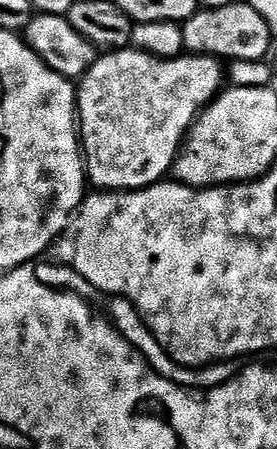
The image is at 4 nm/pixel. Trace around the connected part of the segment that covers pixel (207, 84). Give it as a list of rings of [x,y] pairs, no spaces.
[[[183,54],[175,58],[175,60],[161,60],[155,56],[148,58],[148,74],[134,74],[134,78],[100,78],[100,122],[102,122],[102,134],[108,134],[108,148],[106,148],[106,156],[114,158],[114,170],[110,176],[116,176],[114,180],[114,189],[116,192],[133,192],[143,188],[150,188],[153,184],[159,183],[163,179],[165,172],[169,173],[183,145],[184,139],[189,133],[193,123],[198,119],[203,108],[218,95],[224,84],[224,68],[221,63],[213,56],[195,56],[193,54]]]

